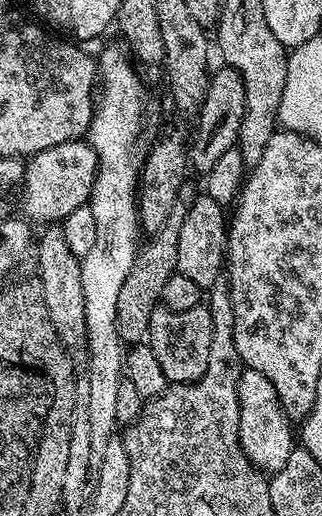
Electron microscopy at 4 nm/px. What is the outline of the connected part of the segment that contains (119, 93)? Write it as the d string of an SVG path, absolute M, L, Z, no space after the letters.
M118 47L104 48L102 56L99 54L96 59L100 78L96 84L94 116L88 132L89 145L98 158L98 172L88 204L96 221L96 245L81 256L85 350L90 351L90 360L86 363L84 414L89 421L90 453L96 459L104 455L108 441L114 438L114 429L118 427L116 399L124 378L124 344L118 332L116 301L140 246L138 180L144 159L140 151L138 155L138 138L146 127L146 87L134 72L131 56Z

